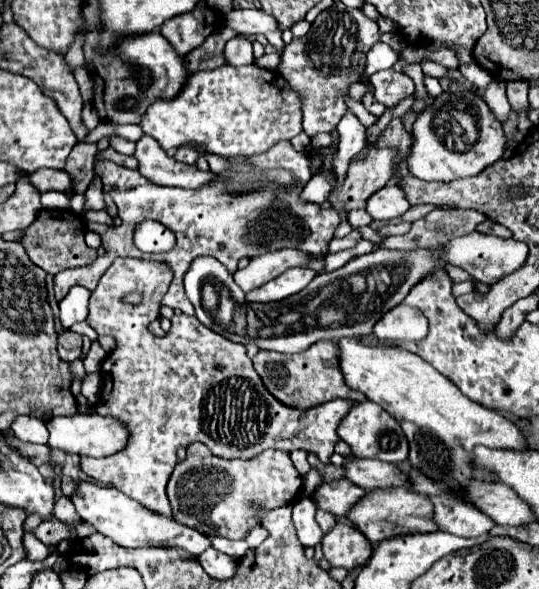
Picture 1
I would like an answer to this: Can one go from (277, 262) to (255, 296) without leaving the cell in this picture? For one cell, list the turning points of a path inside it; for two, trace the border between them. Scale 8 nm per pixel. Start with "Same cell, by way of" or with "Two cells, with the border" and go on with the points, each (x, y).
Two cells, with the border (246, 295), (260, 288), (263, 284), (267, 284), (273, 278), (280, 276), (289, 268), (309, 267), (319, 273)

